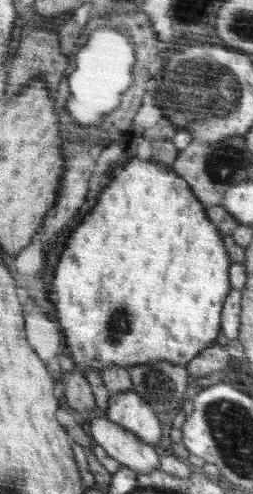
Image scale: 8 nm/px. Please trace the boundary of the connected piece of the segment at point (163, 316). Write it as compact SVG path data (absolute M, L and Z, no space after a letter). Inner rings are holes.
M135 155L131 161L125 161L125 163L127 163L125 165L127 169L115 172L111 183L101 191L93 211L87 215L87 219L83 219L81 225L75 227L71 232L53 273L54 317L65 333L66 349L71 352L71 357L76 365L75 369L80 373L83 373L81 367L92 367L93 371L100 372L110 365L129 368L138 363L153 363L154 361L168 361L172 365L186 367L200 351L214 345L213 341L217 339L217 333L219 333L219 323L223 323L221 307L224 307L223 301L231 289L229 287L231 262L224 246L223 236L216 224L208 219L207 209L193 194L189 184L181 179L167 163L159 163L152 159L139 161Z

